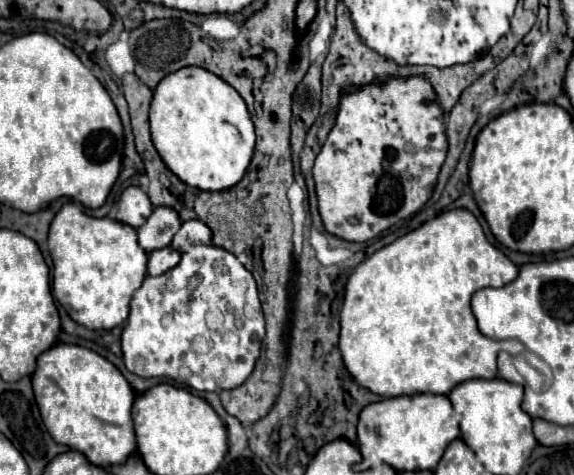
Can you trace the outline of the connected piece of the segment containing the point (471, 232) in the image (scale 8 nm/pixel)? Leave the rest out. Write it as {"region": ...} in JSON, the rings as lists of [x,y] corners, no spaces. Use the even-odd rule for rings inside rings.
{"region":[[[451,209],[445,211],[441,215],[437,215],[435,219],[423,223],[419,229],[399,237],[397,241],[393,241],[391,245],[379,249],[377,253],[373,253],[369,259],[365,259],[349,277],[347,285],[345,285],[345,301],[343,301],[343,309],[341,309],[341,339],[339,339],[339,351],[343,355],[343,363],[347,367],[347,371],[353,375],[353,379],[367,387],[369,391],[373,391],[375,395],[383,395],[383,397],[399,397],[399,395],[413,395],[413,393],[441,393],[447,395],[457,383],[463,383],[465,379],[493,379],[497,373],[497,353],[499,351],[509,351],[509,347],[519,347],[519,353],[523,351],[523,347],[517,341],[503,341],[497,343],[489,337],[485,337],[479,329],[477,329],[477,319],[471,311],[471,295],[477,289],[483,287],[503,287],[505,283],[511,283],[517,277],[517,265],[503,253],[499,251],[495,245],[491,245],[483,233],[483,227],[479,225],[477,217],[467,211],[467,209]]]}

